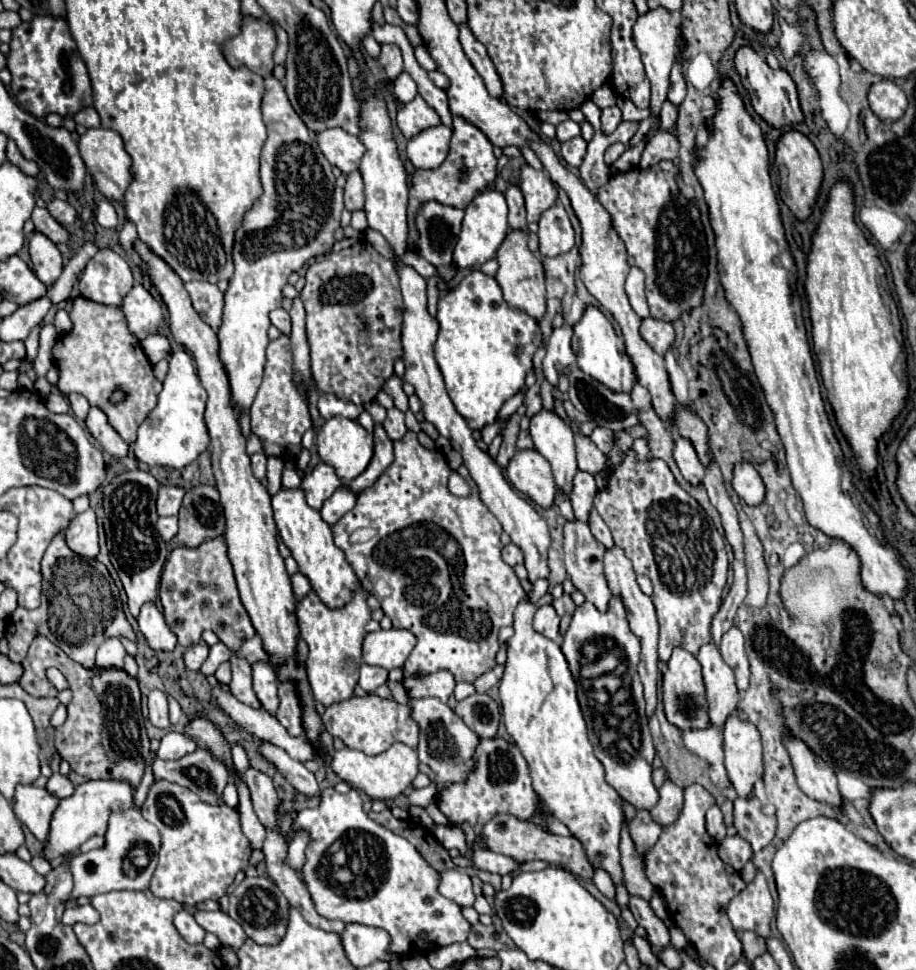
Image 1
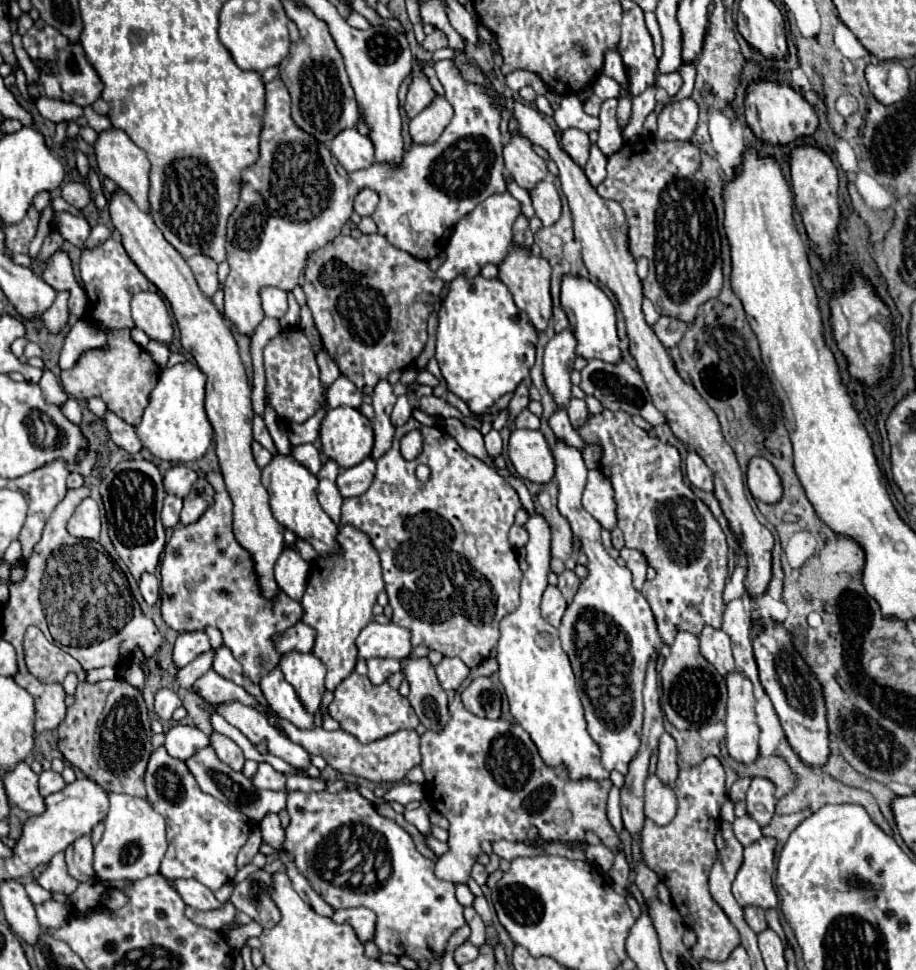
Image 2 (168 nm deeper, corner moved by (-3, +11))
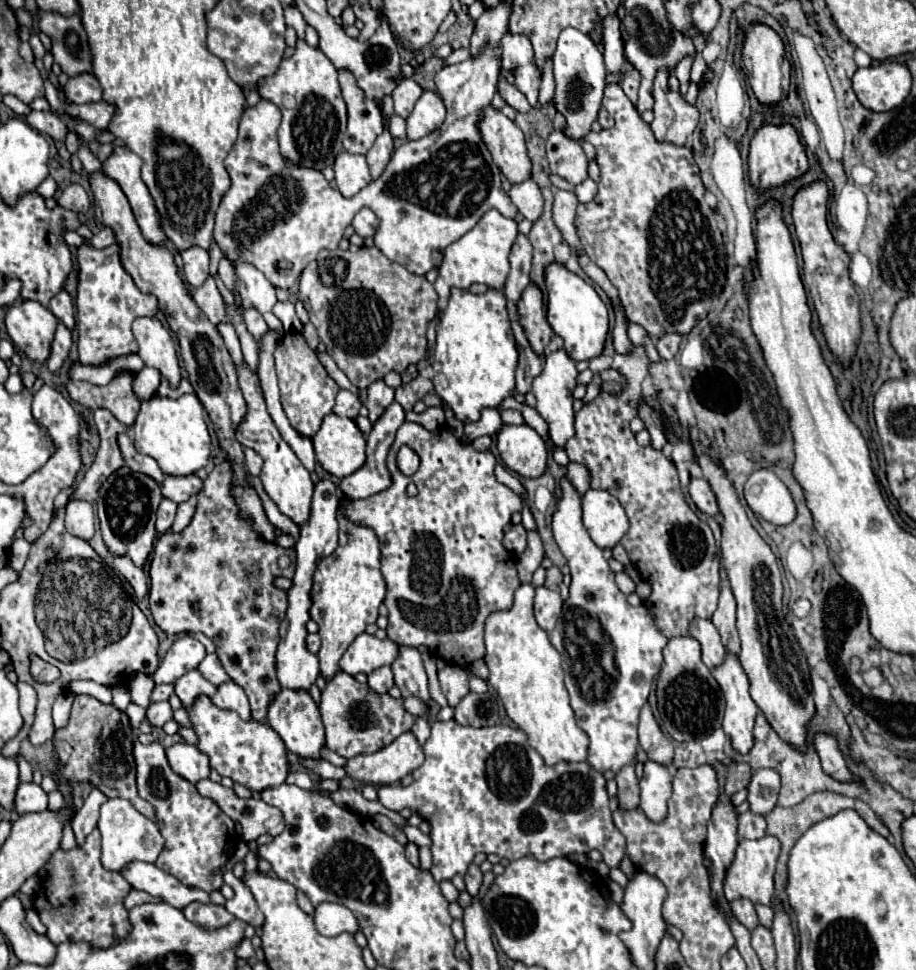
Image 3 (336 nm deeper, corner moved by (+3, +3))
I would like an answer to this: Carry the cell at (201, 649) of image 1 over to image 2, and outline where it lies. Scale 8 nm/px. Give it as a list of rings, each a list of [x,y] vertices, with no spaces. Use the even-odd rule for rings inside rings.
[[[182,632],[174,644],[174,662],[178,668],[184,668],[202,652],[210,650],[210,640],[206,632]]]

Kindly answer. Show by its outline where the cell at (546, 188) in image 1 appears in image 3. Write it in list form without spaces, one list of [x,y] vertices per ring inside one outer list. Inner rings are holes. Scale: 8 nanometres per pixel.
[[[490,104],[482,110],[478,130],[494,164],[512,184],[530,180],[532,162],[524,146],[524,134],[512,120]]]

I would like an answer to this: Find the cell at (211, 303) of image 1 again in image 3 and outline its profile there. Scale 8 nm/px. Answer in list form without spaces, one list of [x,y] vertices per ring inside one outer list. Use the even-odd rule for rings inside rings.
[[[192,246],[182,252],[182,260],[184,260],[186,280],[194,288],[202,286],[202,282],[208,278],[208,252],[200,246]]]

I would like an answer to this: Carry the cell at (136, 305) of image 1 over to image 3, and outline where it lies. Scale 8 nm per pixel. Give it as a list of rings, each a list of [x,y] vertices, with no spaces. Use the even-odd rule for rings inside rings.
[[[158,318],[134,320],[132,332],[138,342],[138,356],[144,360],[144,364],[156,368],[168,380],[170,388],[178,388],[182,374],[172,334]]]

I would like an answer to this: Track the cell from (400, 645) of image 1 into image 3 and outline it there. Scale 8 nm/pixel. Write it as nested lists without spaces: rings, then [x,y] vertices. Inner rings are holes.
[[[364,632],[348,646],[344,656],[340,658],[340,670],[350,676],[356,676],[360,672],[370,674],[380,666],[392,664],[396,656],[398,656],[398,644],[394,644],[388,638],[380,640]]]

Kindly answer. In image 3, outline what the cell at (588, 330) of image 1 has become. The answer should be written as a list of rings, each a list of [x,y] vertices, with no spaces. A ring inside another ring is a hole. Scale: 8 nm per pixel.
[[[552,262],[546,266],[546,290],[548,290],[548,324],[554,334],[564,340],[564,350],[574,360],[590,360],[604,348],[608,334],[608,310],[596,290],[566,266]]]

